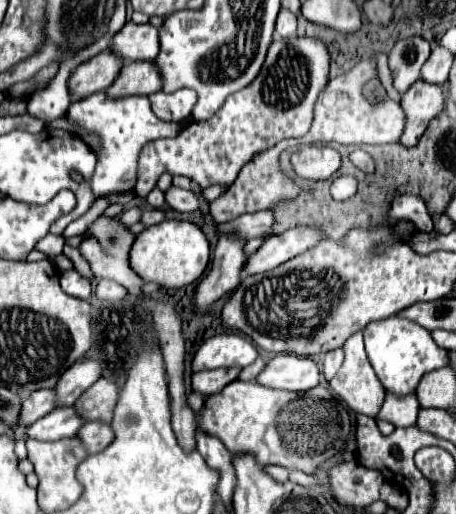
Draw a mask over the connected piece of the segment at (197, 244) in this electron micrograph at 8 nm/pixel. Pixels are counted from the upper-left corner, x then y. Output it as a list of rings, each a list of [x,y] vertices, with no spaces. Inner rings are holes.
[[[165,220],[137,234],[129,250],[129,266],[145,282],[155,282],[161,288],[181,288],[201,278],[209,262],[209,242],[199,226],[181,220]]]

